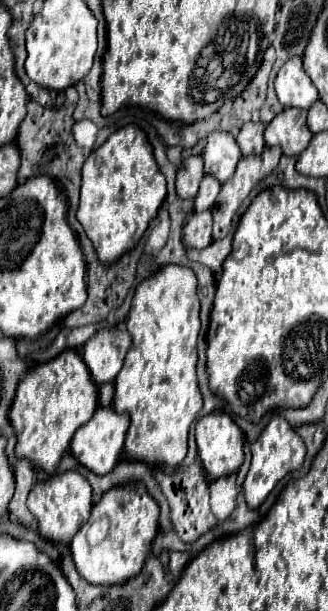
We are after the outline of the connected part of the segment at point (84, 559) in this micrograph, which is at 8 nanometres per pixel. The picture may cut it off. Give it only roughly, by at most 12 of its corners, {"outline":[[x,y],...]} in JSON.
{"outline":[[143,485],[109,489],[71,541],[79,575],[137,575],[159,505]]}

